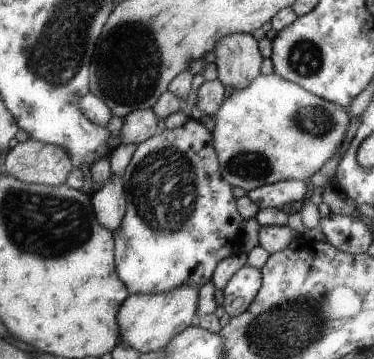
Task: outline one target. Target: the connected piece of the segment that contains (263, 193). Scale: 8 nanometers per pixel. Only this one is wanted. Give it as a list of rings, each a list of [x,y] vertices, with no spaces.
[[[280,180],[247,192],[259,208],[280,207],[286,203],[302,201],[310,192],[308,184],[300,180]]]

